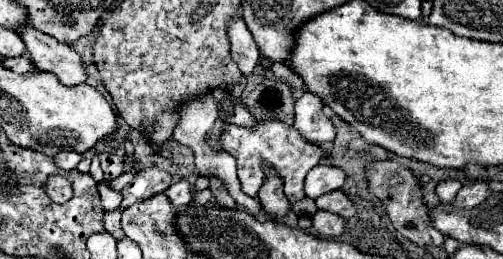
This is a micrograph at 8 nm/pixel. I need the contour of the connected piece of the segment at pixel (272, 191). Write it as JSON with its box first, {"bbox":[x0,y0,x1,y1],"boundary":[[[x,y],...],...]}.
{"bbox":[260,163,290,217],"boundary":[[[262,163],[262,171],[266,175],[262,187],[260,187],[260,203],[268,213],[274,213],[278,217],[286,215],[286,211],[290,209],[290,201],[286,199],[284,191],[282,191],[282,179],[280,175],[276,175],[274,167],[268,167],[268,163]]]}

